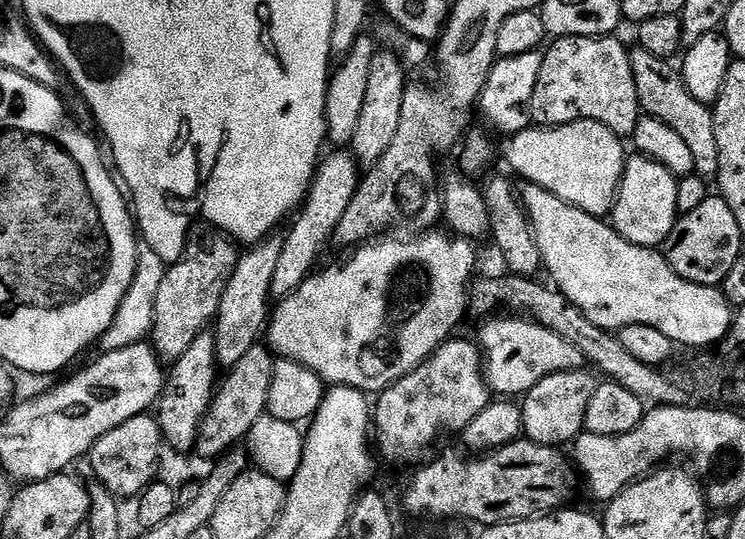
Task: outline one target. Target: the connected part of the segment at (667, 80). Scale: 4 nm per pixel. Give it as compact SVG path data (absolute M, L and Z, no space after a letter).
M639 46L633 47L631 54L641 113L658 118L658 122L666 122L670 130L676 131L686 141L686 146L690 146L690 155L694 157L695 175L703 178L716 177L720 151L714 138L713 109L695 100L690 90L686 90L683 71L677 65L675 68L675 63L654 58L654 54Z

